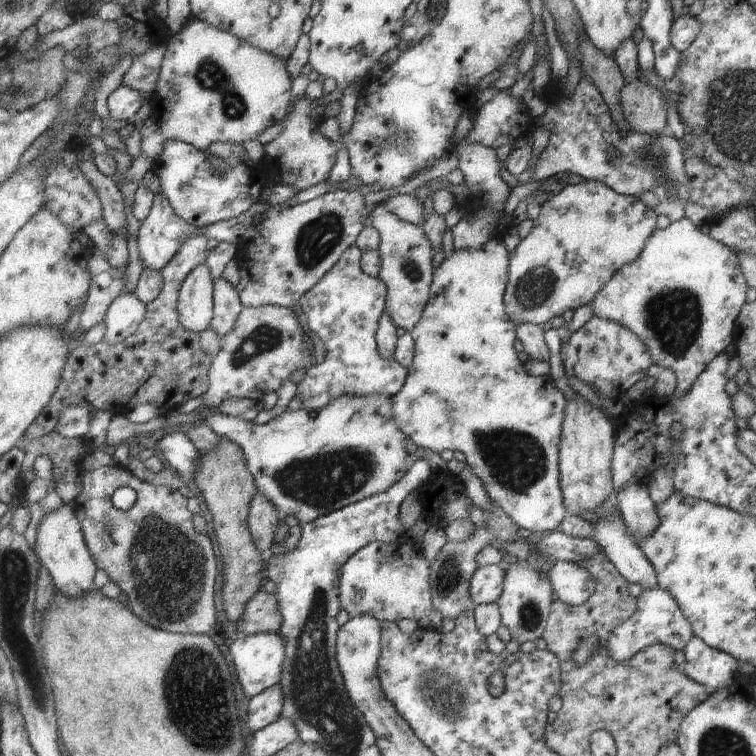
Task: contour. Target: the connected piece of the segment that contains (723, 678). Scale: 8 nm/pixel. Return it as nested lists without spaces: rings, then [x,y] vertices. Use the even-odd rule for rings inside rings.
[[[695,636],[687,641],[682,651],[685,676],[709,690],[716,691],[731,684],[734,676],[743,669],[732,656],[707,646]]]

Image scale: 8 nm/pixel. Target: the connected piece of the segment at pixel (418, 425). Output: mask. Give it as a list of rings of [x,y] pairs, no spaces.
[[[494,237],[479,251],[465,249],[453,250],[452,255],[443,261],[439,268],[434,269],[434,283],[431,287],[430,302],[427,303],[425,314],[417,327],[410,333],[416,342],[414,363],[408,368],[409,375],[406,386],[398,395],[393,396],[394,415],[399,428],[410,436],[416,446],[429,448],[437,453],[443,451],[459,450],[466,456],[466,464],[470,466],[473,474],[477,476],[485,488],[488,496],[495,499],[500,507],[520,526],[526,534],[540,535],[559,529],[559,523],[567,515],[565,505],[562,503],[561,479],[558,476],[558,446],[560,441],[561,423],[565,408],[563,394],[549,382],[549,375],[538,377],[532,375],[524,363],[519,362],[517,350],[513,346],[515,338],[518,338],[517,326],[510,319],[510,313],[506,311],[506,288],[510,280],[510,253],[503,242]]]

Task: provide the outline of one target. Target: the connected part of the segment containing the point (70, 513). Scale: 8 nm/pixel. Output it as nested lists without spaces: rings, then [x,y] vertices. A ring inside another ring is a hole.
[[[63,505],[59,510],[47,515],[39,525],[38,545],[35,550],[41,564],[52,576],[56,588],[70,599],[81,599],[95,590],[96,562],[86,543],[81,521],[76,516],[73,505]]]

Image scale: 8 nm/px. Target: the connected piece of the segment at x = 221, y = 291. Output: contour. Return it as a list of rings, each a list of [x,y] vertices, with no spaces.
[[[223,277],[214,281],[214,317],[211,329],[218,332],[222,338],[225,337],[235,328],[244,307],[236,286]]]

